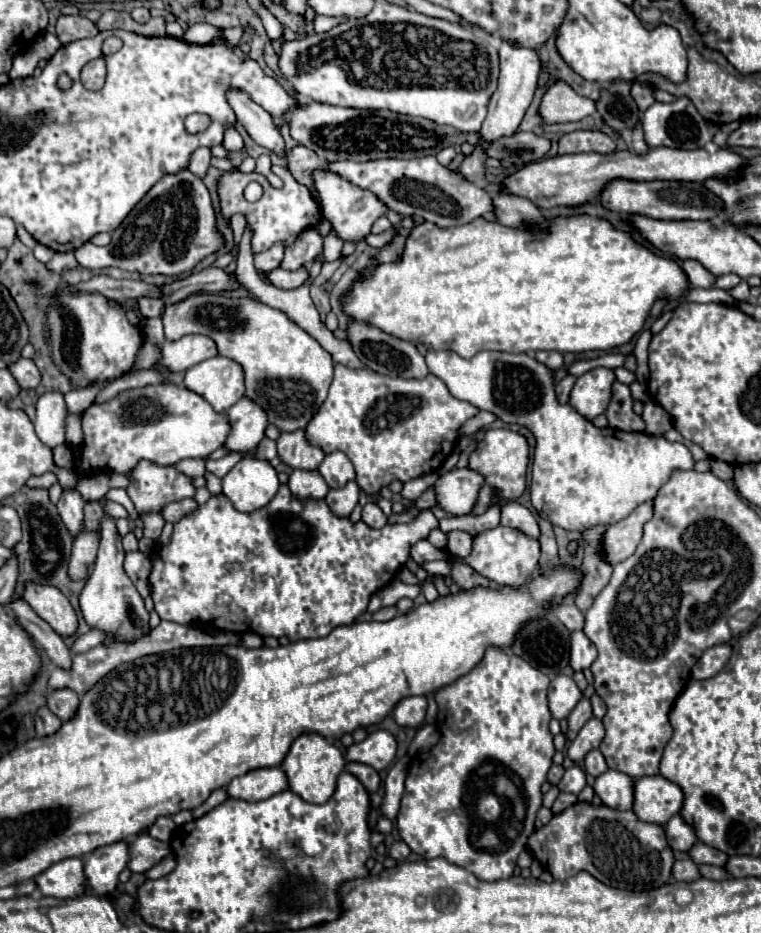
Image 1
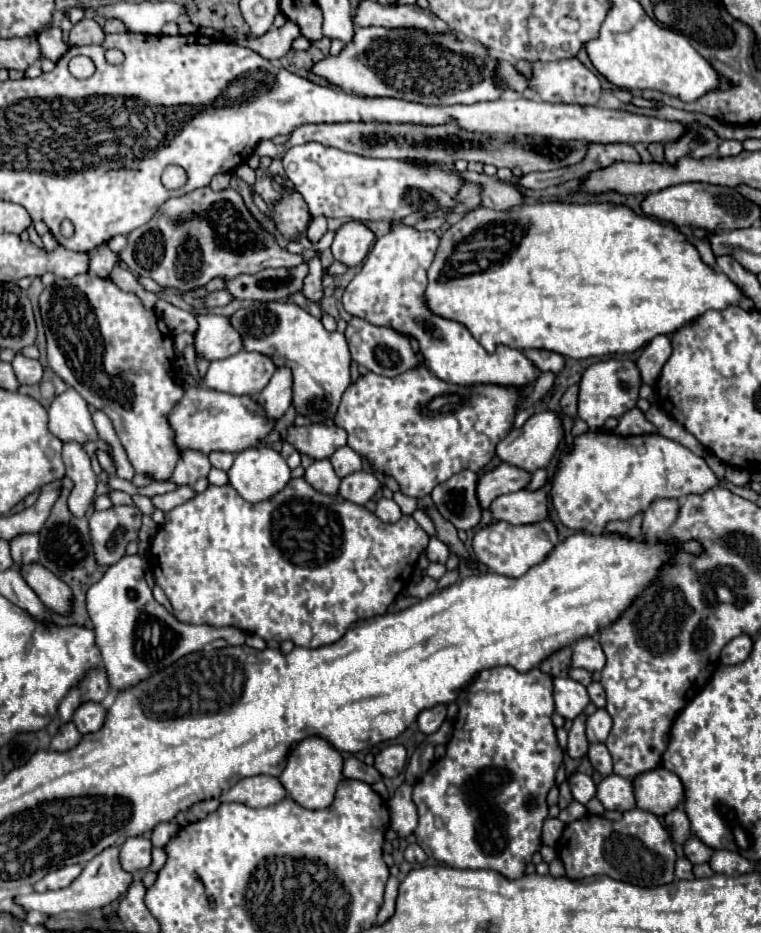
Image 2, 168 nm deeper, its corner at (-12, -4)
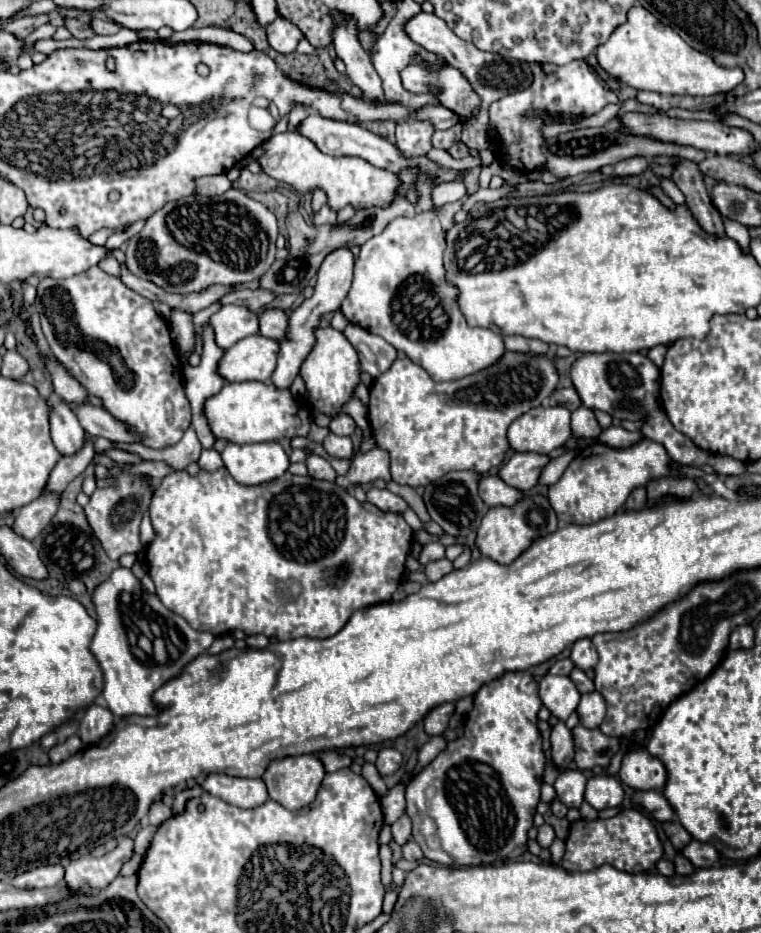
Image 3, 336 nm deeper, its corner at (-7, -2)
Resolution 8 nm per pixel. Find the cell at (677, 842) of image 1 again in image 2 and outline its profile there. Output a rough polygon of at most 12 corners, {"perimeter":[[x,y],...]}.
{"perimeter":[[681,808],[663,816],[677,844],[691,836],[689,818]]}

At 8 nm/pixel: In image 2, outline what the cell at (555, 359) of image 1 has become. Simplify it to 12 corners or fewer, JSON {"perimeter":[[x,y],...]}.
{"perimeter":[[549,350],[523,352],[541,372],[561,372],[563,356]]}

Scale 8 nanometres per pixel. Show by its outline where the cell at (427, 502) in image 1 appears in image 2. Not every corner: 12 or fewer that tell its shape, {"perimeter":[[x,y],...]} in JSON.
{"perimeter":[[463,470],[431,492],[457,530],[481,522],[477,472]]}

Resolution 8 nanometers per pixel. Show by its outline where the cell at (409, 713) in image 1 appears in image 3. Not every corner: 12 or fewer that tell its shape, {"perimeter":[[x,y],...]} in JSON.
{"perimeter":[[440,704],[424,718],[424,730],[438,736],[446,730],[454,704]]}

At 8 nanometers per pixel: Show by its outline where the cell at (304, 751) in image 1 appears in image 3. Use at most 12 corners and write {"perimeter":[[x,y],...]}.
{"perimeter":[[316,754],[272,760],[262,780],[288,810],[314,802],[324,776]]}

